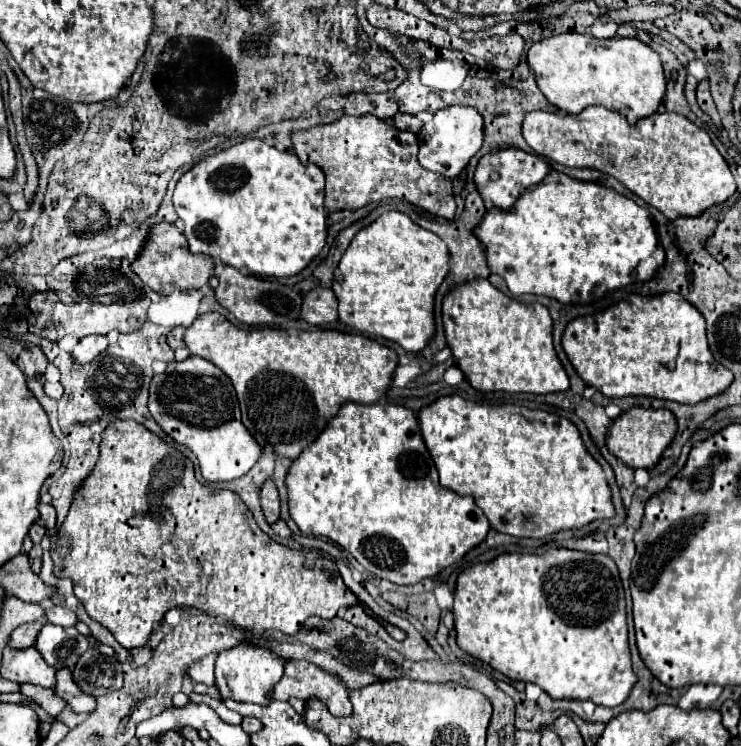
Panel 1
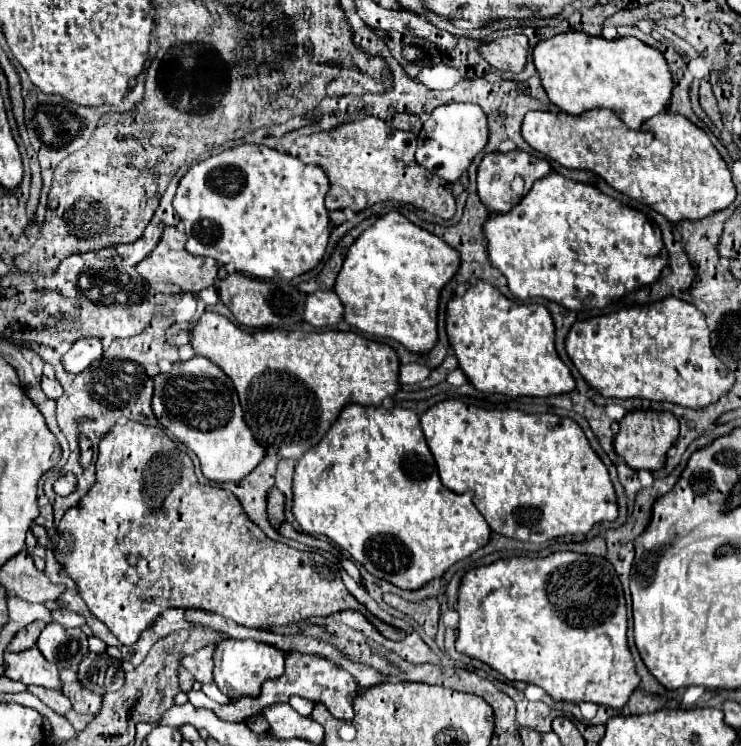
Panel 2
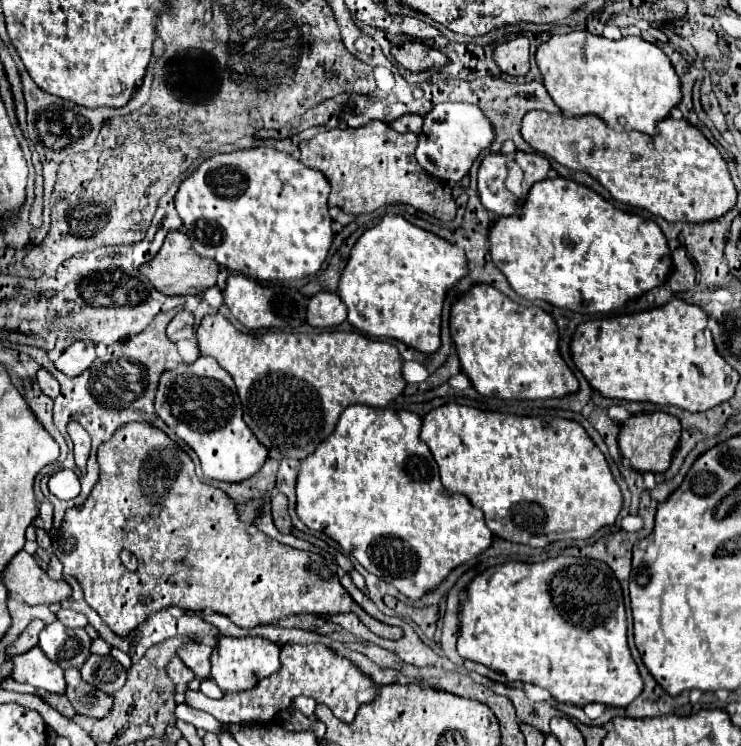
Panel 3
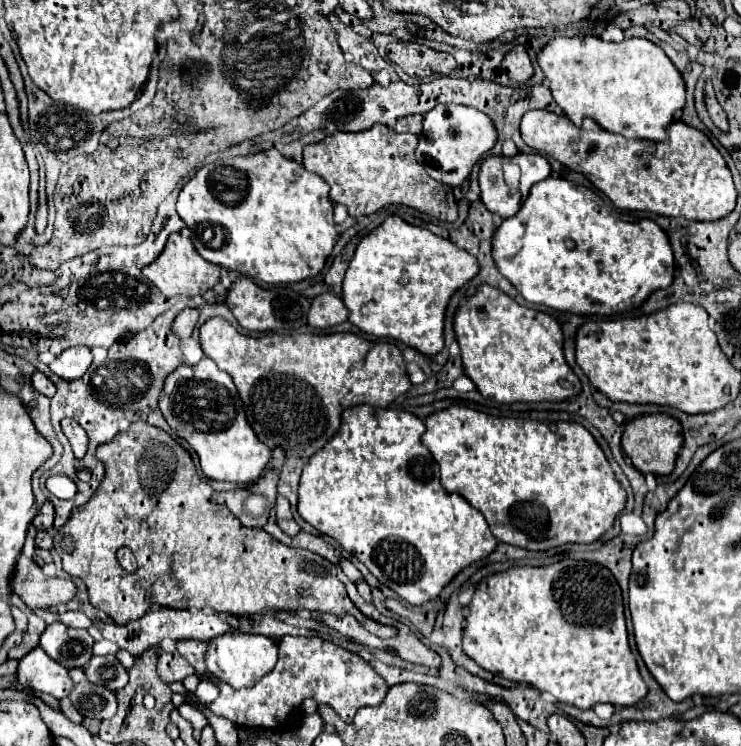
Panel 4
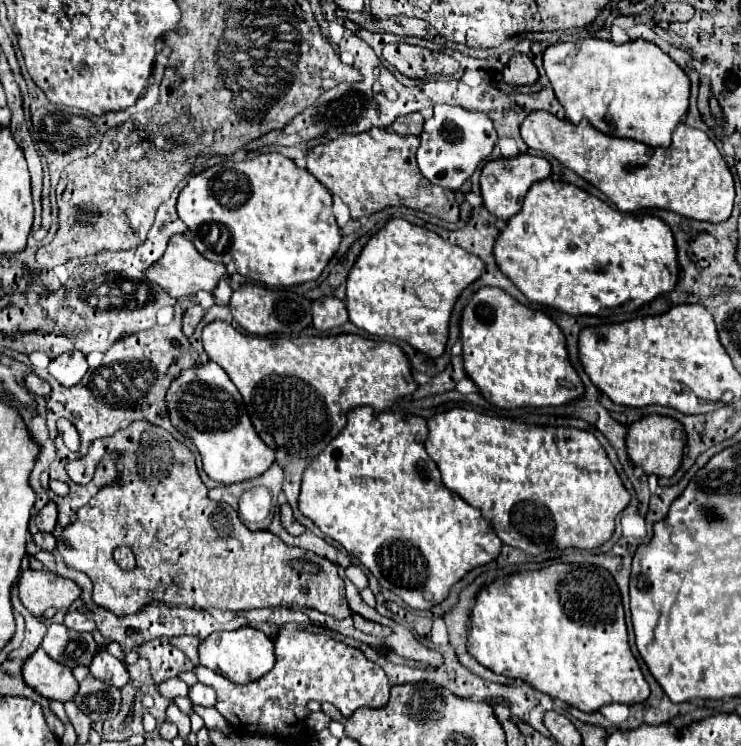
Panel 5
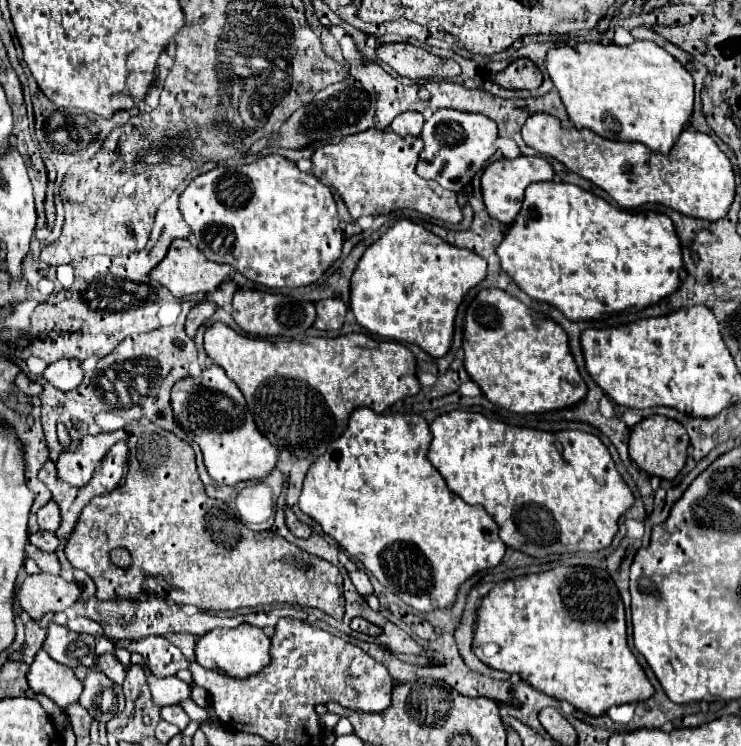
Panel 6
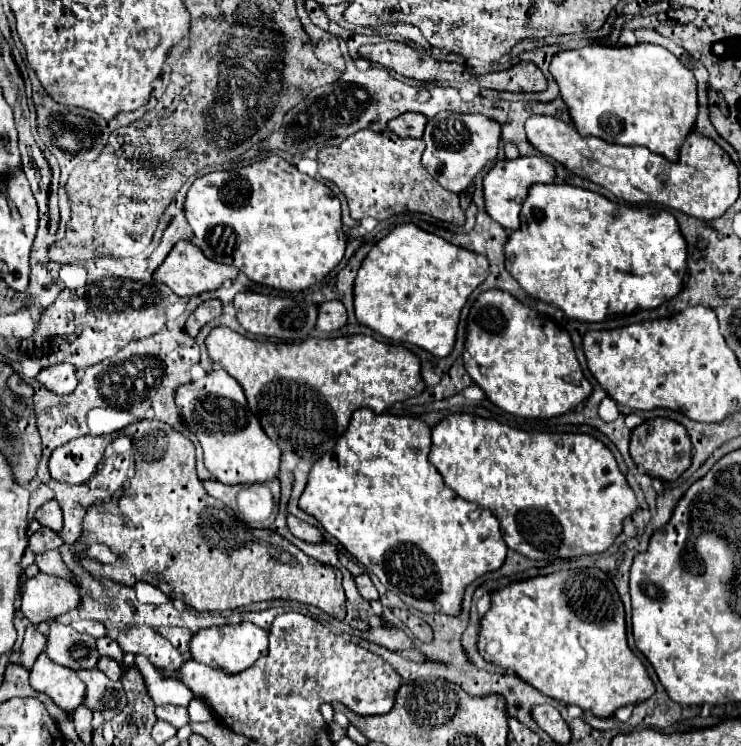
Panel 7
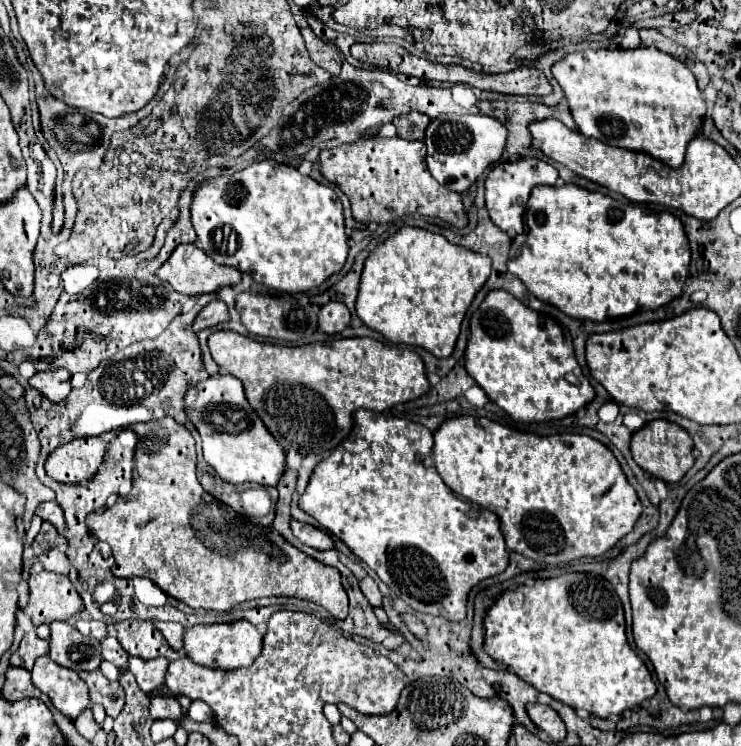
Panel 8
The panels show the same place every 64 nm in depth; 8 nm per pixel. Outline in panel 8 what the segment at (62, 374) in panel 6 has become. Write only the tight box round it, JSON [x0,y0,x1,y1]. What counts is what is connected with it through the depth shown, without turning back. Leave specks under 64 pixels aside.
[30,368,70,402]

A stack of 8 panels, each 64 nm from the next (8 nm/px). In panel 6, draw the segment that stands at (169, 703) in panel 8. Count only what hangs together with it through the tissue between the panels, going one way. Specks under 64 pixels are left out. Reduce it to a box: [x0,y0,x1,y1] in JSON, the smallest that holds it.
[160,706,190,730]

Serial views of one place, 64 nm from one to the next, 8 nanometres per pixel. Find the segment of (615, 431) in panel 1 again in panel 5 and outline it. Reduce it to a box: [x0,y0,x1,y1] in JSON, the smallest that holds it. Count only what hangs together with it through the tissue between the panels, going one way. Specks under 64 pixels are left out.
[626,414,686,478]

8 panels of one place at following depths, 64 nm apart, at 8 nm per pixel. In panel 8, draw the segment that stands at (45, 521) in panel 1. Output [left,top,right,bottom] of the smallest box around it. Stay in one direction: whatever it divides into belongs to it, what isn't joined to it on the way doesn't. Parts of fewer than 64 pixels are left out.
[36,502,64,532]

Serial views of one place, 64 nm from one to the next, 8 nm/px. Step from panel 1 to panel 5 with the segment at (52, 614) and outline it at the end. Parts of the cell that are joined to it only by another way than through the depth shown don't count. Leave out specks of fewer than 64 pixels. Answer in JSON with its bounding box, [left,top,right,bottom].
[64,612,96,632]

